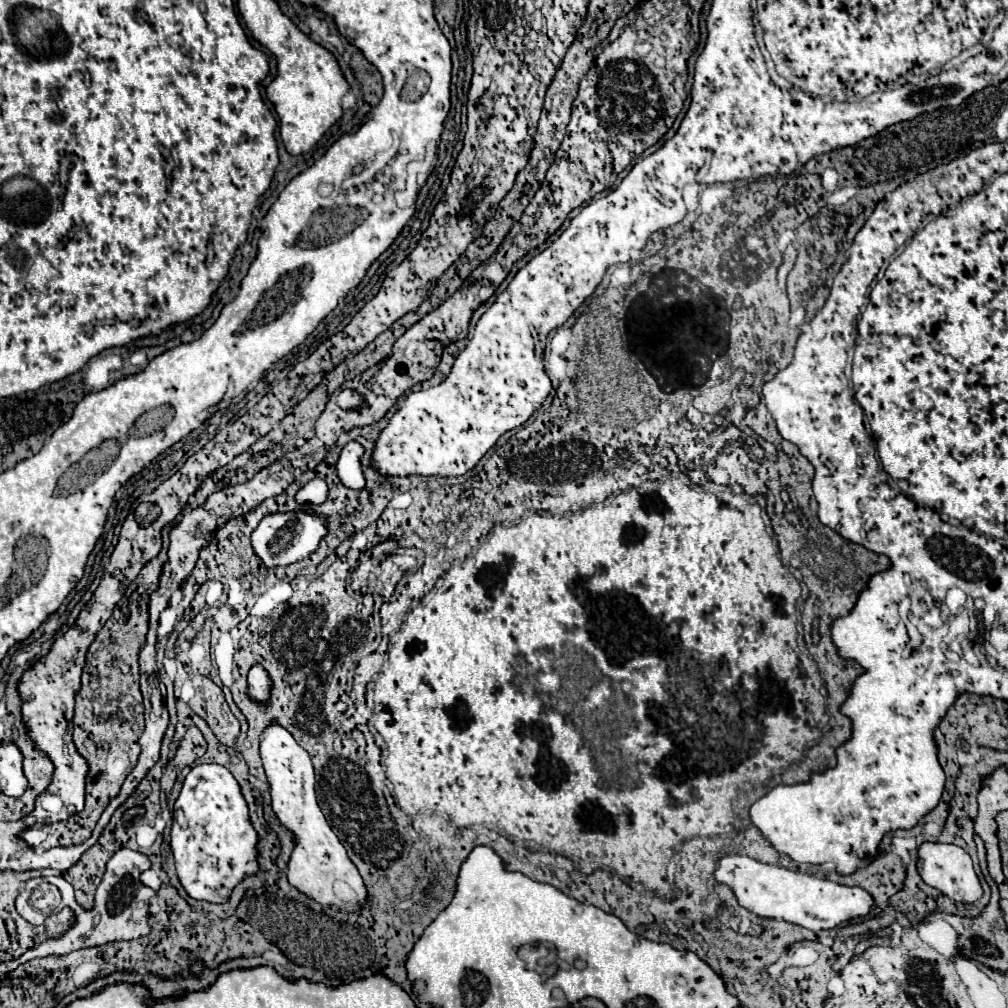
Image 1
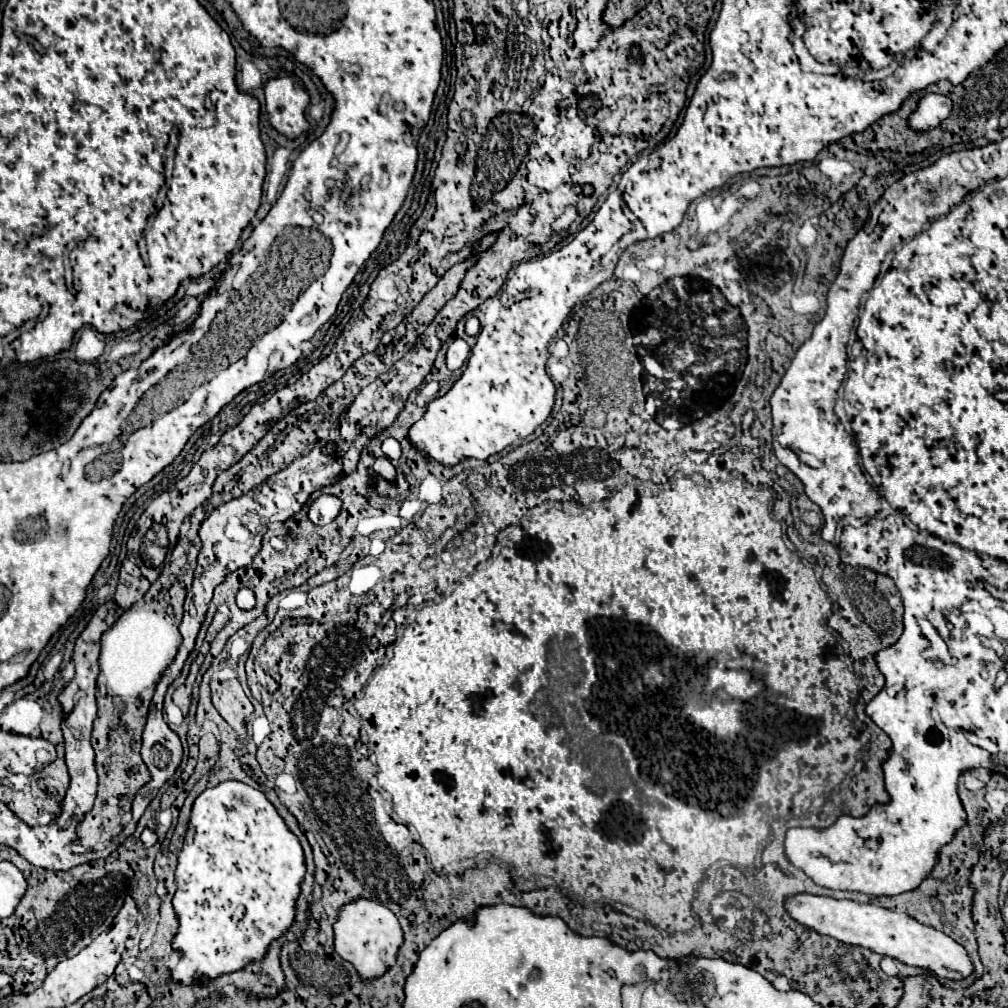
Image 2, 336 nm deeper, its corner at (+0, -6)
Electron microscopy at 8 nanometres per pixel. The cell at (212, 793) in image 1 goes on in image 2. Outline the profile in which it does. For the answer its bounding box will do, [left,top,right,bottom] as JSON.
[170,782,306,986]

